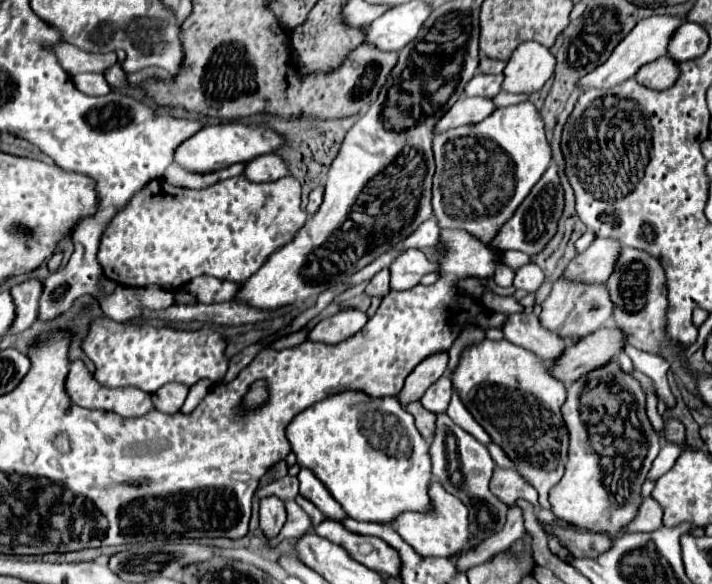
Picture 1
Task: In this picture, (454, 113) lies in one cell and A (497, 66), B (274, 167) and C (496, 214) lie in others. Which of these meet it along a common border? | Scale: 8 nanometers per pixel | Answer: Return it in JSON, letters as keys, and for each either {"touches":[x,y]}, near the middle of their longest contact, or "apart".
{"A":"apart","B":"apart","C":{"touches":[466,124]}}

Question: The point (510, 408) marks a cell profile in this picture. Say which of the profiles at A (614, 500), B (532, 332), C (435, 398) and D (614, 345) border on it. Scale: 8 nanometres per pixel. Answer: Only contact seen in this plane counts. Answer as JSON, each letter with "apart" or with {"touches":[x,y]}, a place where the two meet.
{"A":{"touches":[567,446]},"B":{"touches":[527,349]},"C":{"touches":[450,380]},"D":{"touches":[555,377]}}

